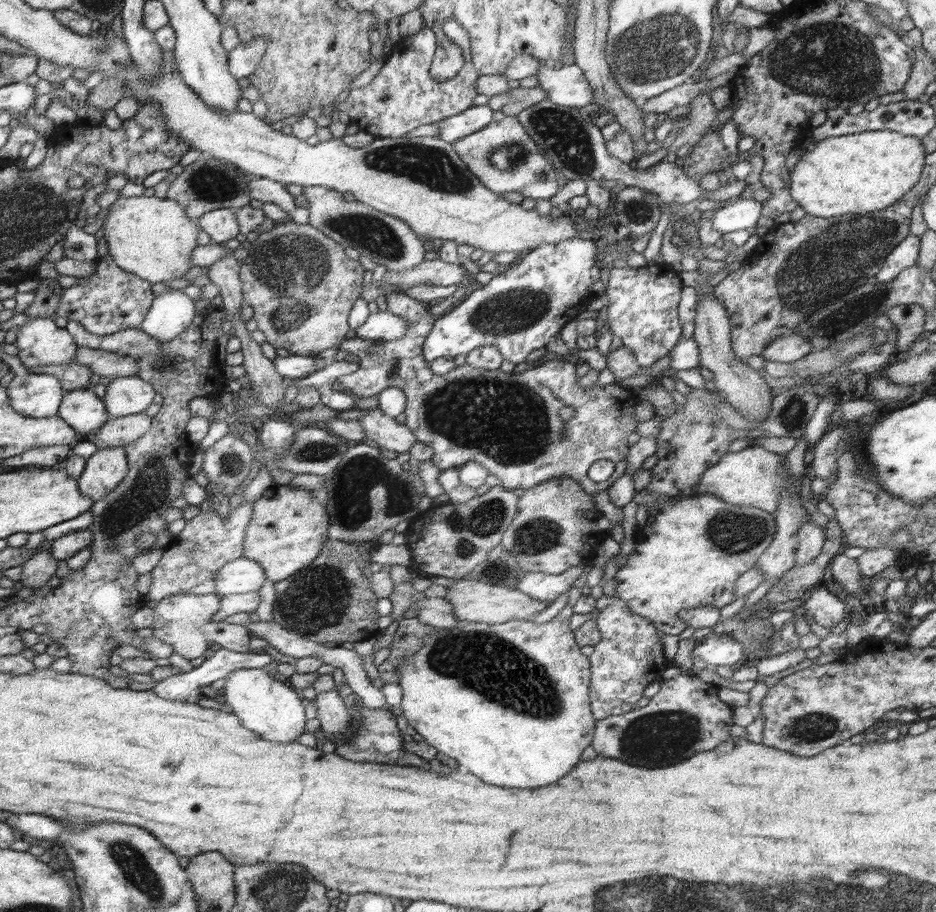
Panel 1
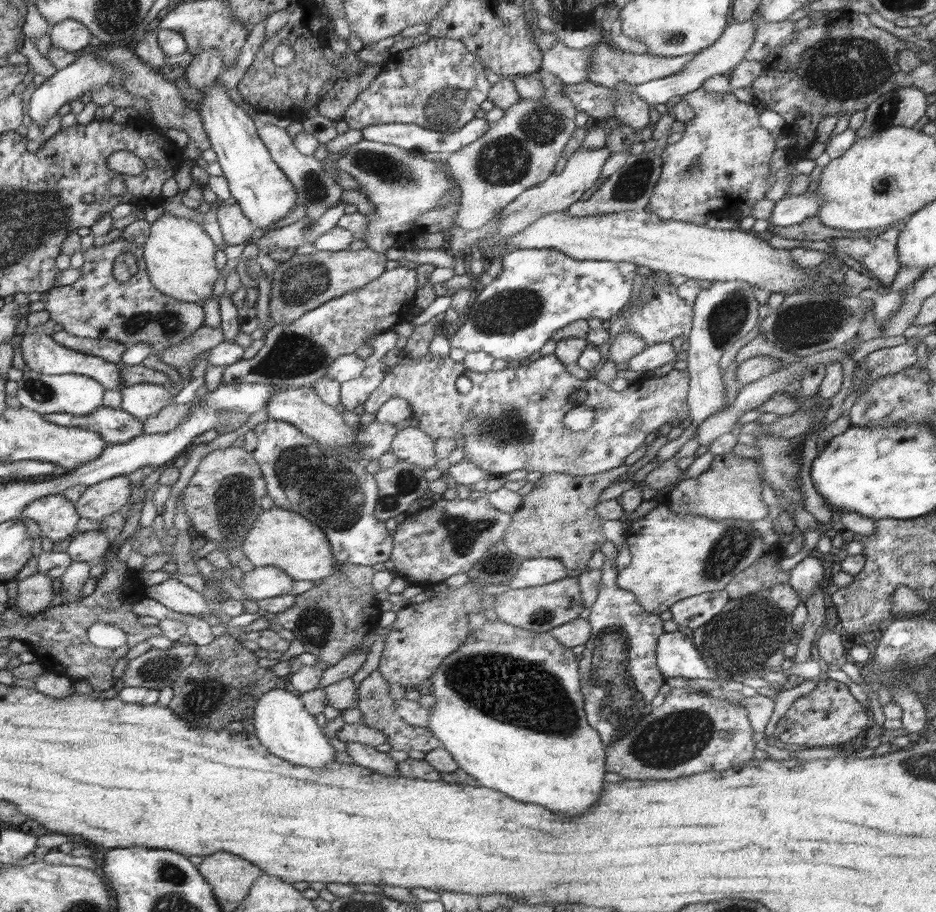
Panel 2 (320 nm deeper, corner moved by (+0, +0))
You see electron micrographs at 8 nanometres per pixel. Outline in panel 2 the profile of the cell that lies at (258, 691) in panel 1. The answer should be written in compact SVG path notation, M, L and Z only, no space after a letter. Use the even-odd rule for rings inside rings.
M274 689L262 694L262 698L254 705L256 735L268 747L270 754L278 755L278 758L296 766L323 768L334 762L334 748L324 736L322 728L316 724L316 718L306 711L300 698L300 694L294 694L292 689Z

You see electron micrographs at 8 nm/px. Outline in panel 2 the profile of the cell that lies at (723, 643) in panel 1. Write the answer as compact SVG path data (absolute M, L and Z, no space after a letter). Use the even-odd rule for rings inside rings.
M680 631L662 634L658 641L657 667L667 678L678 678L678 676L686 679L708 678L708 680L717 680L716 678L718 678L714 674L712 665L702 656L702 651L698 651L692 644L692 640L690 638L686 640L686 636Z

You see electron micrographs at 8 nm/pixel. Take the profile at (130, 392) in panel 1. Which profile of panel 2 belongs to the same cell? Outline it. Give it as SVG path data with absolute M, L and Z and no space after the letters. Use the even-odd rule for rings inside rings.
M157 383L136 384L122 388L121 409L129 411L136 418L144 421L157 416L166 406L172 405L175 396L164 386Z

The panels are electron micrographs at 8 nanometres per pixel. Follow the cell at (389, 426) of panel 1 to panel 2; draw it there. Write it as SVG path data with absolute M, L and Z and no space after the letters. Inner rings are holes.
M406 427L396 433L391 444L391 451L399 460L410 461L422 470L433 468L438 462L435 454L436 440L418 427Z

